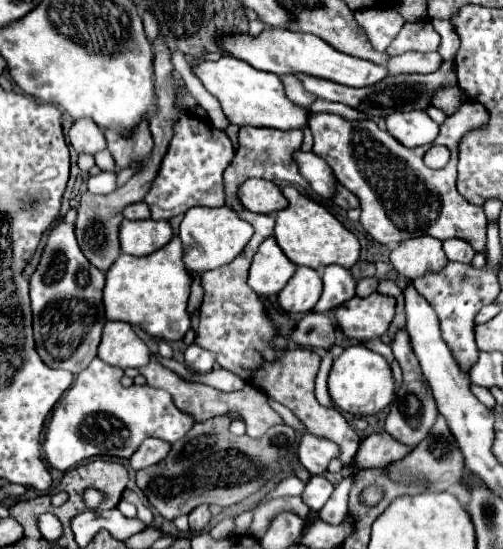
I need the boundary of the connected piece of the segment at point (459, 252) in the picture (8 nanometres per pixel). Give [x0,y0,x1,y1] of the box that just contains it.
[443,237,475,263]

